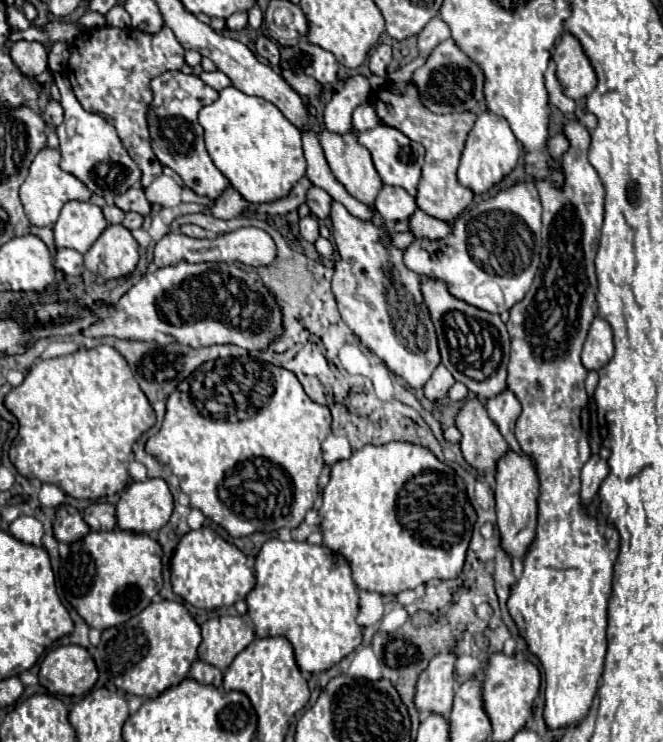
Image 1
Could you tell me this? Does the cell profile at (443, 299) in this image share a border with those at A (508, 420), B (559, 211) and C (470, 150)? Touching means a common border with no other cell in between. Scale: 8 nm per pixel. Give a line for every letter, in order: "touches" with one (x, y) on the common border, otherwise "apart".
A: touches (496, 394)
B: touches (509, 355)
C: apart

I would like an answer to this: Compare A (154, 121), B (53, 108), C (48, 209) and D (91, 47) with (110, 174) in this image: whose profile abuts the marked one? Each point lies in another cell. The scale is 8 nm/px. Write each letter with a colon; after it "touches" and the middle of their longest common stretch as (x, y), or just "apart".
A: apart
B: touches (63, 114)
C: touches (71, 173)
D: touches (108, 123)

